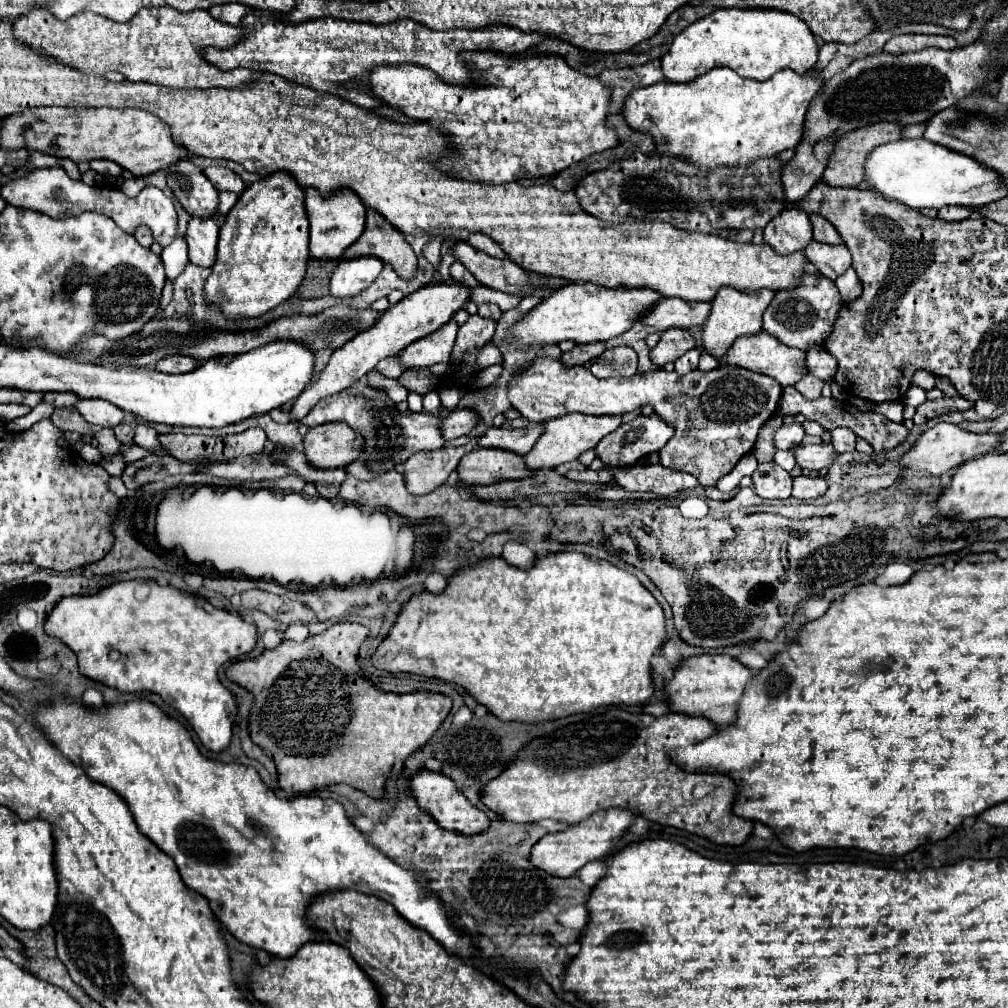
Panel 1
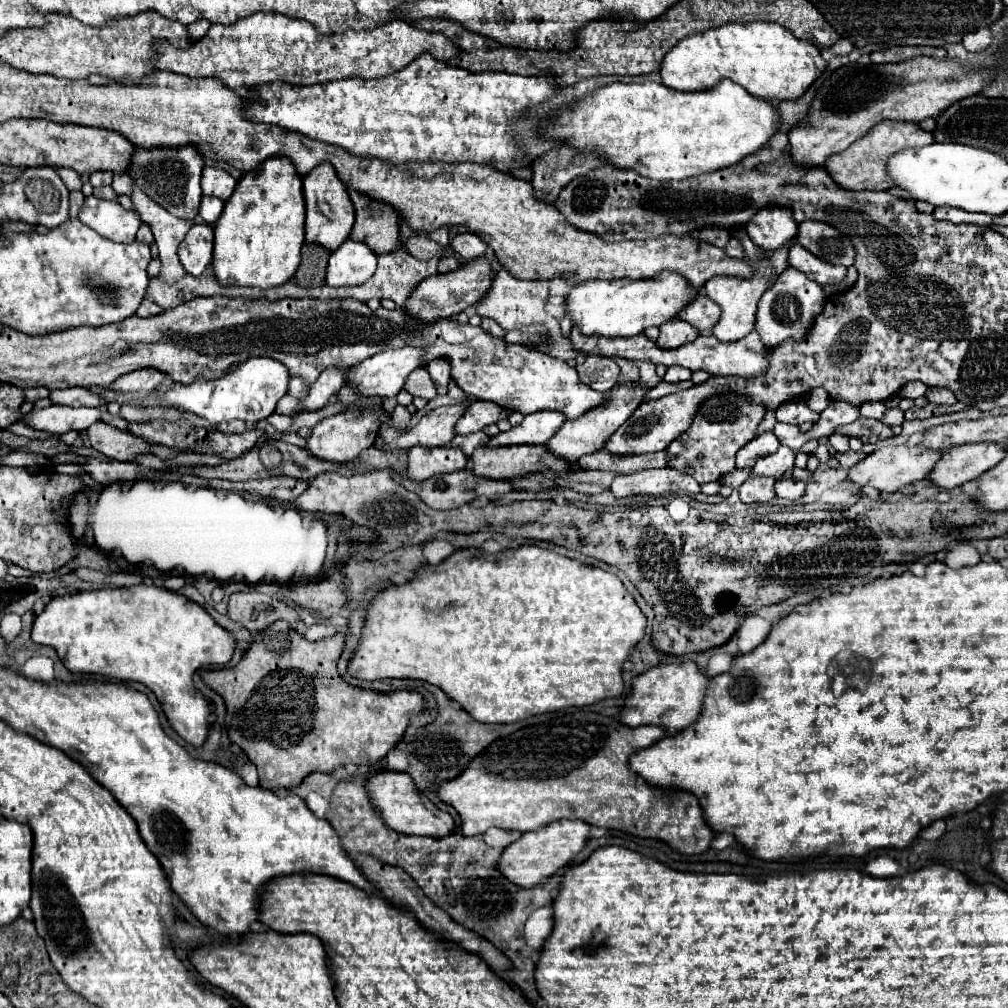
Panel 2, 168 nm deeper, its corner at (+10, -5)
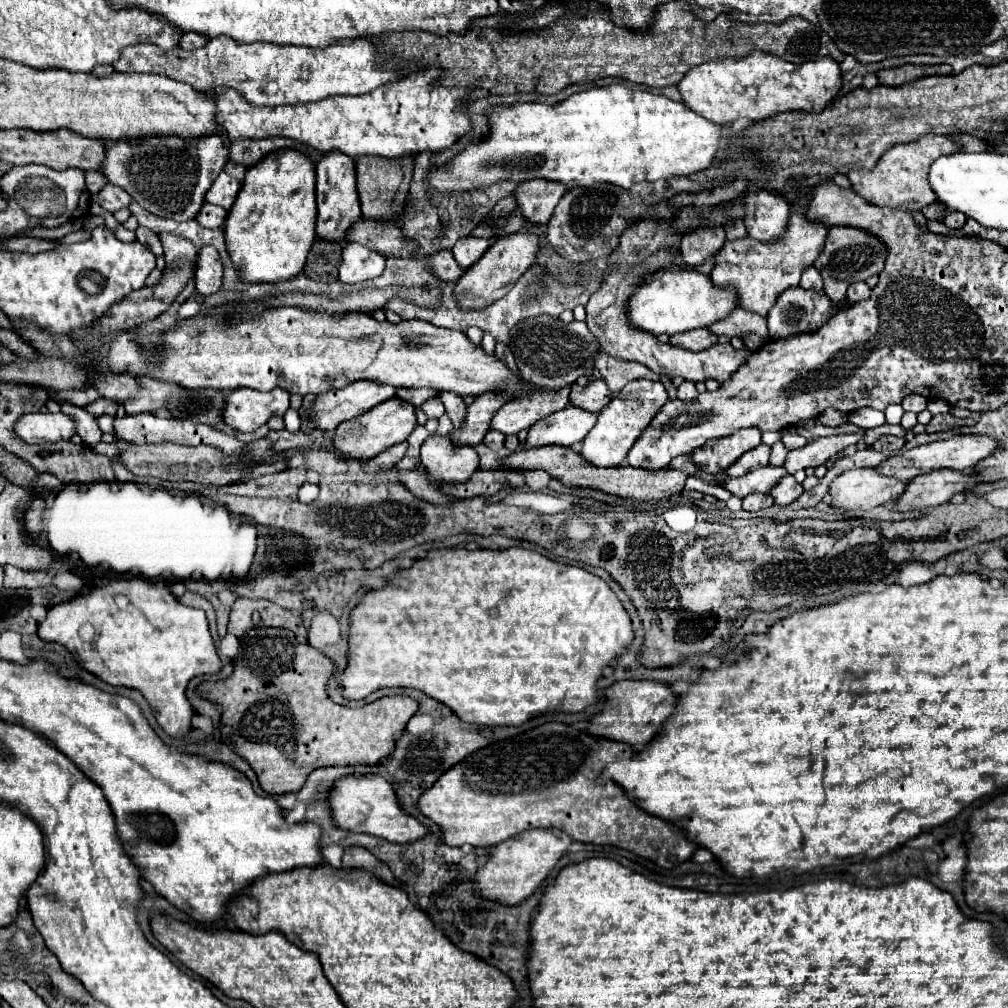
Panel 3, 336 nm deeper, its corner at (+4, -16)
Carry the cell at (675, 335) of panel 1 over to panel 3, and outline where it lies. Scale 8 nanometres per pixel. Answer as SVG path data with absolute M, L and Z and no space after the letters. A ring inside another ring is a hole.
M697 328L697 330L687 330L681 334L673 334L669 340L673 346L691 350L691 352L701 352L711 348L711 344L717 344L717 336L711 334L707 328Z

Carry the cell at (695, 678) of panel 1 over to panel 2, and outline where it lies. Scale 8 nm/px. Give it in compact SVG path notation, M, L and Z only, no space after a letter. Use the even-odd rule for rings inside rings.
M693 661L683 663L661 663L651 667L649 671L633 677L631 693L625 699L625 705L619 711L619 721L627 727L641 727L641 725L657 725L665 727L671 733L689 727L697 721L705 697L705 685L709 677L699 673Z

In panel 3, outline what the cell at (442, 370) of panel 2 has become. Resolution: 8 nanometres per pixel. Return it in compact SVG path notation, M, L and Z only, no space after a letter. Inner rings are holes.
M439 392L439 398L441 398L441 402L443 402L443 406L445 406L445 412L447 412L447 416L451 418L451 422L453 422L455 426L459 426L459 424L463 422L463 418L465 418L465 412L467 412L467 406L463 404L461 396Z

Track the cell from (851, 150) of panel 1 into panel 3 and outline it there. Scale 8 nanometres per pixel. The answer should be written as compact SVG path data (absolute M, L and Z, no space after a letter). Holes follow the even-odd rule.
M925 134L919 140L913 140L909 144L895 144L891 146L875 164L871 170L851 170L847 174L851 188L865 198L867 202L875 206L889 206L889 208L901 208L901 210L921 210L925 206L931 206L937 198L929 186L927 170L933 160L937 160L943 154L953 154L959 150L959 146L953 142L951 136L937 136L937 134Z

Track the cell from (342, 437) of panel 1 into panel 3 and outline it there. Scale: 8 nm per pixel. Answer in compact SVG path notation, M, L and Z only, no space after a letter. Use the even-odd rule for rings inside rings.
M391 398L353 420L341 422L333 434L333 446L335 446L335 452L339 454L339 458L343 458L343 460L357 460L357 462L371 460L377 454L381 454L383 450L387 450L389 446L407 440L415 426L417 426L415 408L407 402L403 402L401 398Z

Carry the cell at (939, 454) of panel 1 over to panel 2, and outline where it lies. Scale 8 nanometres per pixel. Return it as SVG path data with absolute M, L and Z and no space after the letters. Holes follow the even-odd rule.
M883 445L869 453L863 461L855 463L847 473L847 479L859 487L873 487L881 493L895 493L899 487L907 483L925 479L933 465L937 463L937 457L941 457L941 451L925 449L921 445L897 445L897 447Z

